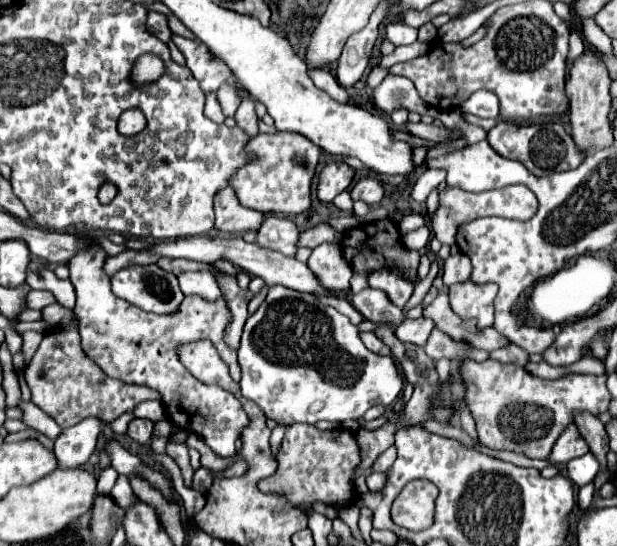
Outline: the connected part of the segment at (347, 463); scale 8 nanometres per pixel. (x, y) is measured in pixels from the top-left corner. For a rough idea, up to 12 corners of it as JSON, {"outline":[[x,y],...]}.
{"outline":[[286,427],[260,491],[294,507],[350,507],[360,447],[350,429]]}

